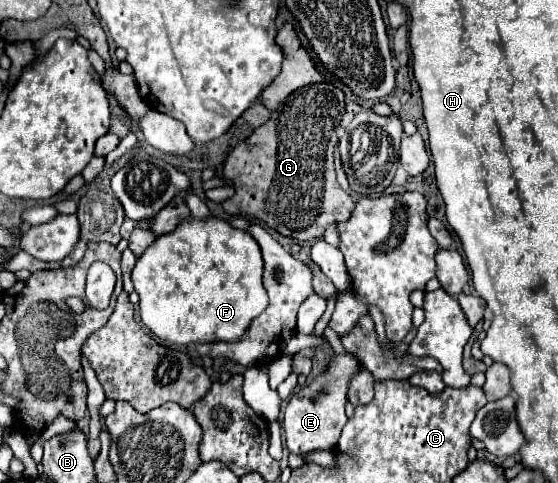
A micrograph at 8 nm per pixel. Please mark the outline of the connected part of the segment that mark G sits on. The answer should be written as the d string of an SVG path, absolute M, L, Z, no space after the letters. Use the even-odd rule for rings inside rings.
M320 82L320 84L310 84L310 86L304 86L304 88L298 88L296 92L292 92L292 94L272 112L272 116L270 116L270 120L268 120L266 124L258 126L244 142L240 142L240 144L238 144L236 148L232 148L232 152L228 154L226 164L224 164L224 176L234 182L234 190L236 190L236 192L234 192L232 198L228 198L228 200L222 202L224 212L226 212L226 214L234 214L234 216L238 216L238 212L240 212L240 216L256 218L256 220L260 220L260 222L266 222L266 224L268 224L270 228L274 228L278 234L288 236L288 238L294 238L294 240L318 240L318 238L322 238L322 234L324 234L324 230L326 230L328 224L348 220L350 214L352 214L352 210L354 210L354 200L350 198L350 194L346 194L346 192L338 186L338 182L336 182L336 172L334 172L334 156L332 156L332 154L334 154L334 148L336 148L336 126L338 126L338 122L340 122L342 112L344 112L344 92L342 92L342 88L338 88L338 86L336 86L336 90L328 90L328 88L326 88L326 82Z

